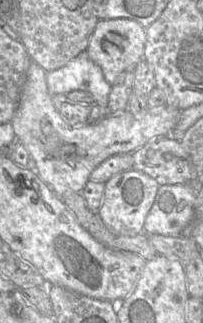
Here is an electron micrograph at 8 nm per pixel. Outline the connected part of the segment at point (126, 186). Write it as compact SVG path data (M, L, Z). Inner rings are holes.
M136 169L115 174L105 182L104 195L97 215L112 233L136 236L144 232L143 225L159 186L155 179Z

